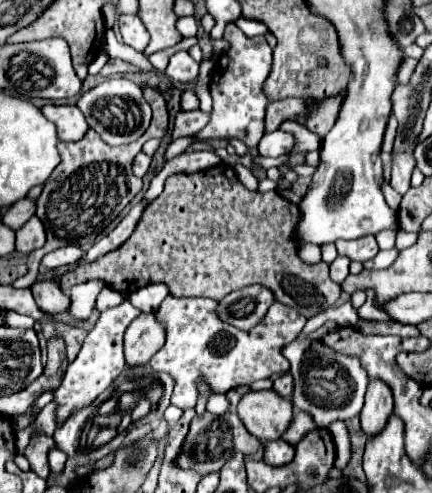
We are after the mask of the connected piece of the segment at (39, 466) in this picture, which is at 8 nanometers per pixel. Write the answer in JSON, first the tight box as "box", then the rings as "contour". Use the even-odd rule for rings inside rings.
{"box":[25,435,55,477],"contour":[[[33,435],[29,447],[25,449],[25,457],[31,463],[31,471],[35,471],[39,477],[49,475],[49,463],[47,463],[47,451],[55,447],[55,441],[45,435]]]}

